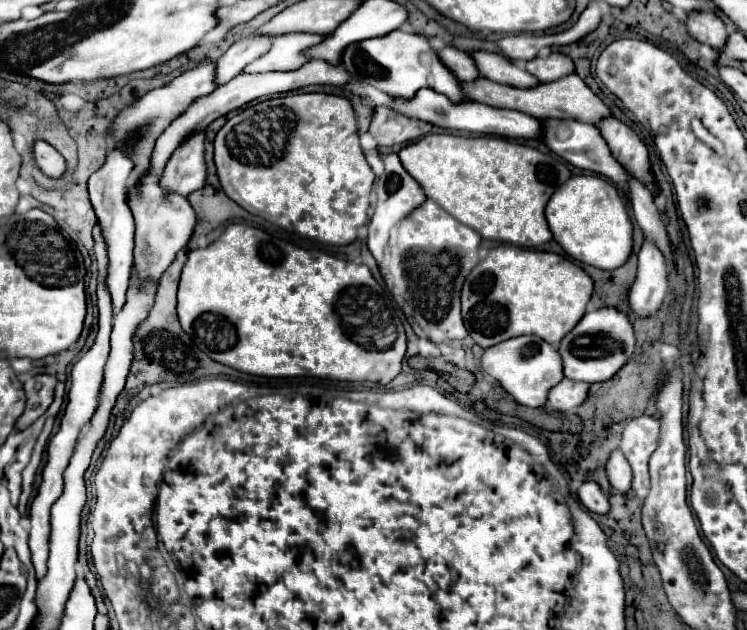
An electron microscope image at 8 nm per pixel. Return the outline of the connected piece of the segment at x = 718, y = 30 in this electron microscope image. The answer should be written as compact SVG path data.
M706 11L688 15L688 31L696 41L710 45L714 49L724 49L726 37L730 37L722 19L714 13L706 13Z

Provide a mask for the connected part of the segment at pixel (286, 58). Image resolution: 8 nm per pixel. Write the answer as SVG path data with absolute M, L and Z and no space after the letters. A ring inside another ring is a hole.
M288 33L286 37L274 37L272 47L268 49L268 53L264 53L260 59L252 61L250 65L246 65L244 73L270 73L270 71L292 71L298 69L300 65L304 65L308 59L302 57L302 51L316 45L318 41L322 41L322 35L310 35L310 33Z

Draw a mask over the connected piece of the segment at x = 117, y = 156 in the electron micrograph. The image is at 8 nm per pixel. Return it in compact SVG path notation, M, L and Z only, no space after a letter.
M110 151L106 163L90 177L88 193L98 217L102 237L106 237L106 251L108 251L108 273L106 273L106 289L112 297L112 309L120 311L126 301L126 289L132 269L132 249L134 249L134 217L130 217L130 205L126 205L126 189L128 177L132 171L132 161L126 159L120 151Z

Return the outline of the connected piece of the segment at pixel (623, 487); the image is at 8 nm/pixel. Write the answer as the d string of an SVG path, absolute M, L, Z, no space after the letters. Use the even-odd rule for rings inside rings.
M616 449L610 453L608 461L606 461L606 475L608 481L614 489L618 489L620 493L626 493L630 489L630 481L632 481L632 471L628 461L624 459L624 455Z

